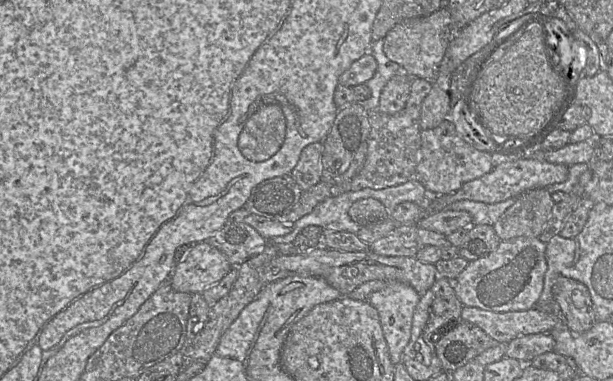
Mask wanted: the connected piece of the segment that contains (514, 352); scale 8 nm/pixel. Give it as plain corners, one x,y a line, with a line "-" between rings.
536,333
517,337
506,344
505,356
524,364
537,356
554,350
555,341
551,333

